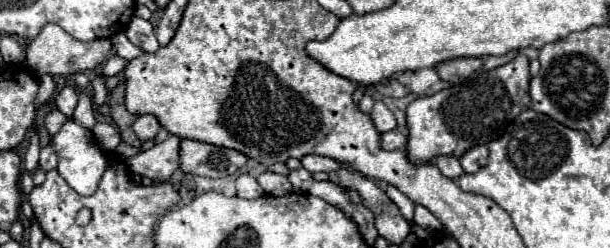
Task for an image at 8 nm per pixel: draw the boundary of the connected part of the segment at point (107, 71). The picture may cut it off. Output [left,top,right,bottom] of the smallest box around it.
[101,55,127,78]

